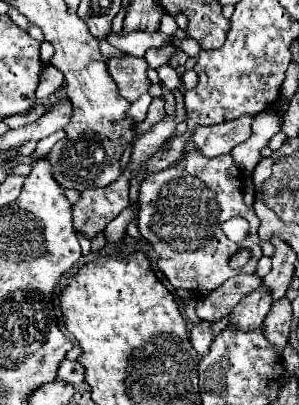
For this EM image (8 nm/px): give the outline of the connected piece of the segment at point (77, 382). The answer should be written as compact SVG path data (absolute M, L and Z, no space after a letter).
M64 360L58 368L58 380L64 380L64 382L74 384L76 388L80 388L84 384L84 368L78 362Z

